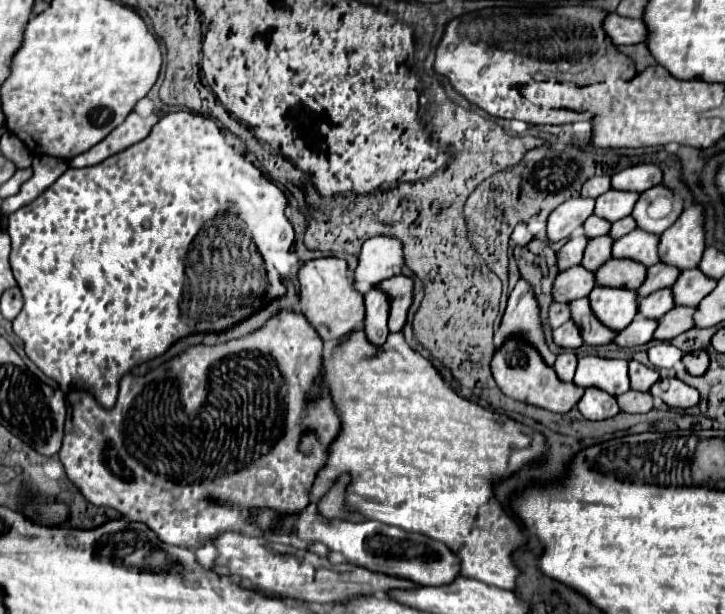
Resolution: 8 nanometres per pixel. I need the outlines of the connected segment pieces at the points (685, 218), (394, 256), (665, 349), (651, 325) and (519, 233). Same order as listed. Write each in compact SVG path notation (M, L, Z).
M692 204L660 236L660 260L688 270L700 262L704 248L704 206Z
M388 234L374 236L364 242L360 252L360 262L354 272L356 284L378 284L396 274L404 264L404 250L398 238Z
M658 344L648 350L648 356L656 368L672 368L676 362L682 360L684 352L672 344Z
M636 316L636 320L634 320L628 328L624 328L624 330L618 332L618 336L616 336L614 342L616 342L618 346L624 346L624 348L648 344L648 342L654 338L656 326L658 326L658 320Z
M520 222L520 224L514 228L512 240L514 240L516 244L520 244L520 246L524 246L524 244L528 244L528 242L532 240L532 234L528 232L528 226L524 226L524 222Z

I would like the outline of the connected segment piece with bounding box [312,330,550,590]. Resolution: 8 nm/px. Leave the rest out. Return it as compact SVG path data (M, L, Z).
M362 330L348 334L348 340L336 346L330 360L324 362L324 378L340 410L342 426L338 438L330 444L328 464L312 484L312 500L318 502L340 474L350 472L354 478L348 486L348 508L358 510L368 520L426 534L448 544L454 552L466 546L466 552L462 552L462 576L514 590L522 574L514 564L514 552L524 548L528 538L522 534L516 518L496 498L494 484L524 466L544 460L550 450L546 438L506 414L492 412L458 396L438 368L406 344L404 334L390 334L384 346L372 346Z

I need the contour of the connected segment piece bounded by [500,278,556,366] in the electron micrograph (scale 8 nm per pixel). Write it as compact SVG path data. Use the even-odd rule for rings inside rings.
M524 278L518 280L518 284L514 286L514 290L508 298L508 306L504 310L500 330L502 330L504 338L508 338L512 334L524 334L524 340L528 340L532 346L536 346L540 350L546 364L548 366L554 364L556 354L548 348L546 320L540 316L540 306L538 306L534 288Z

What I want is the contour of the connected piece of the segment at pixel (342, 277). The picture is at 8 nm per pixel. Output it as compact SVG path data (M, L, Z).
M334 256L310 260L300 268L298 280L302 314L314 324L322 340L338 340L364 322L364 296L354 288L354 282L348 278L346 260Z

